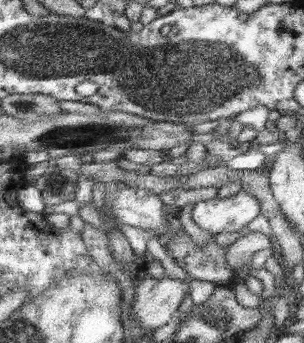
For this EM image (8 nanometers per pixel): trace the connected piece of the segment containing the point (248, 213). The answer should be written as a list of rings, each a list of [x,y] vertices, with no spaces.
[[[249,191],[225,199],[211,199],[195,204],[192,220],[209,234],[238,232],[262,214],[261,201]]]

